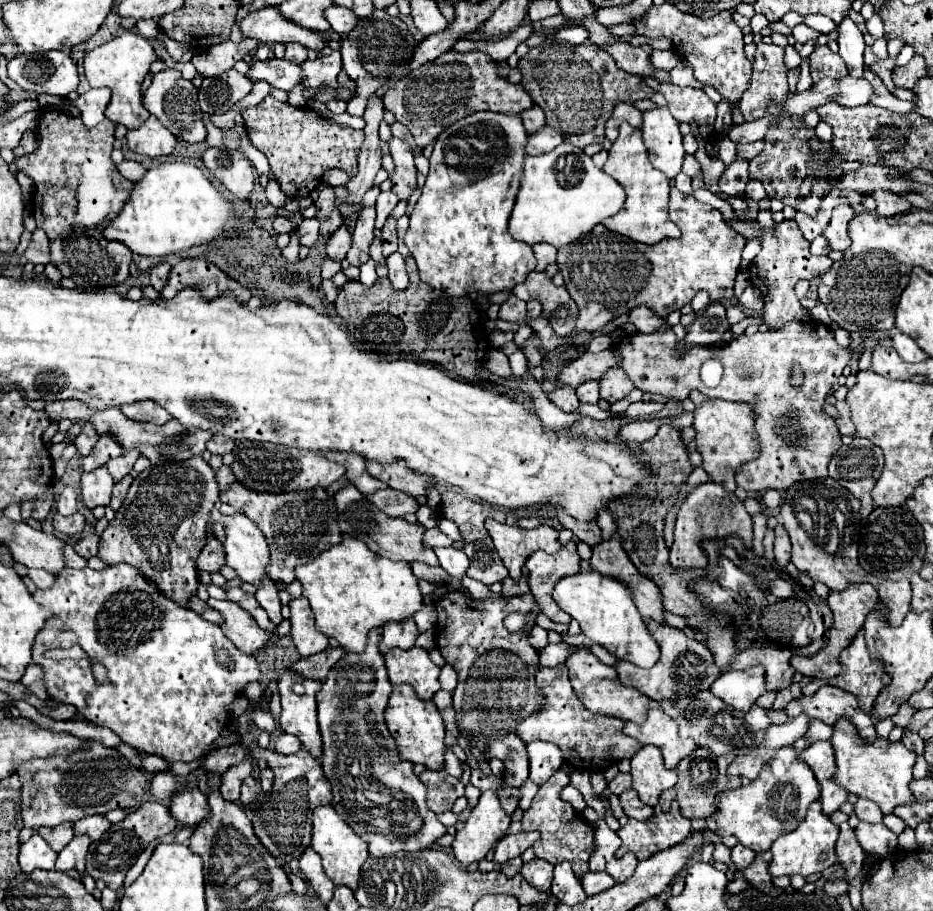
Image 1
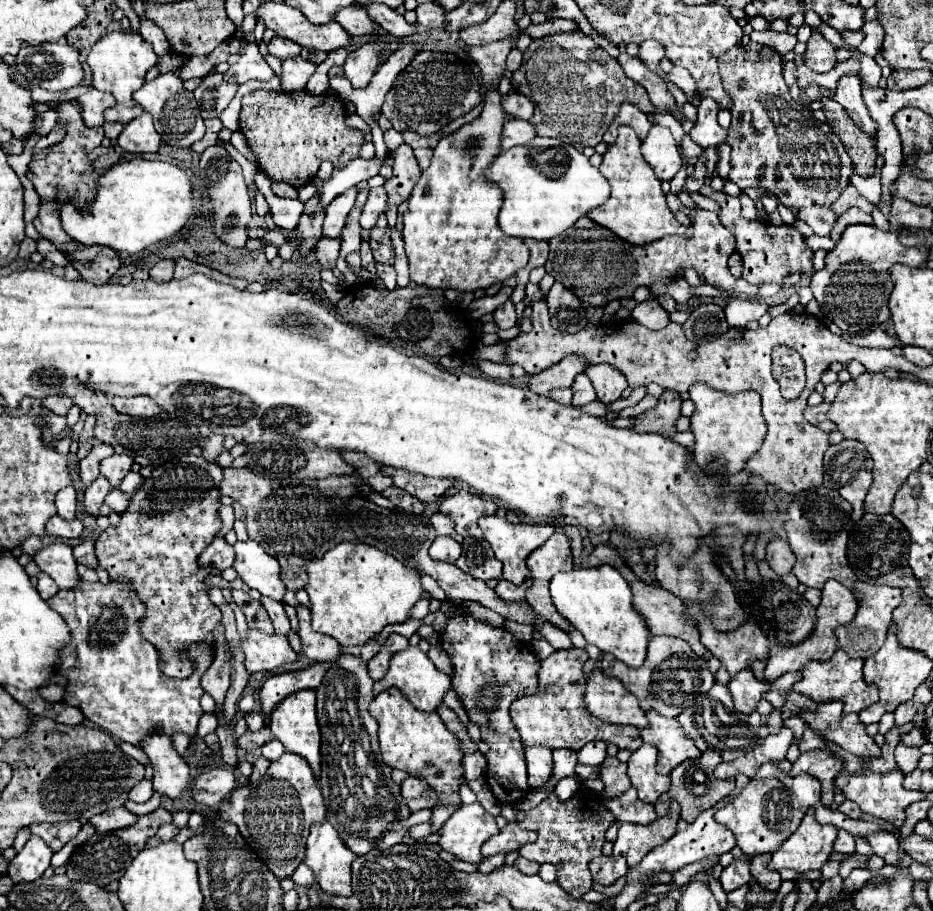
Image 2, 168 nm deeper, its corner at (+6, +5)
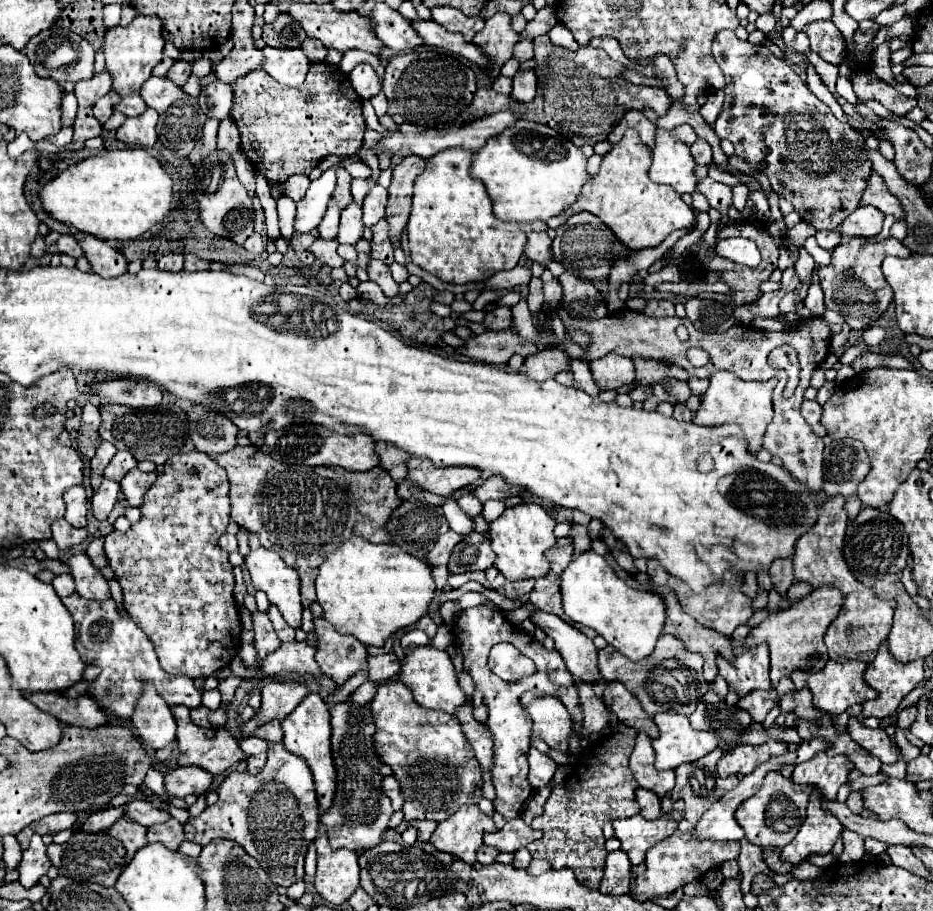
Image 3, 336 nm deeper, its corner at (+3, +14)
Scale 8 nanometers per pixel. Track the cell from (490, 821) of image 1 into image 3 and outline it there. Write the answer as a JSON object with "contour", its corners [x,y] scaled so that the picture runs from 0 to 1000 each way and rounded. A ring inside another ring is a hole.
{"contour":[[[496,884],[468,906],[460,923],[471,934],[479,934],[501,947],[509,947],[511,934],[518,928],[518,917],[524,912],[531,912],[528,899],[511,884]]]}

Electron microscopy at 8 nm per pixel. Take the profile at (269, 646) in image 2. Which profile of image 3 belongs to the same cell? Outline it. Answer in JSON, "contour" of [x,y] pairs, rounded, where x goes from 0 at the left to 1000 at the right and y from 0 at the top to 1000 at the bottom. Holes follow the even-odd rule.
{"contour":[[[325,704],[301,706],[293,717],[280,723],[278,734],[284,741],[297,741],[301,737],[318,737],[318,739],[335,739],[335,741],[344,739],[338,726],[338,710]]]}

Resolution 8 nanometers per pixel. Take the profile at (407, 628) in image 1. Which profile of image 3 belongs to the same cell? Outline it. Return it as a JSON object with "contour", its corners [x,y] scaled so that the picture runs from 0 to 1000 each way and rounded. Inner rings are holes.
{"contour":[[[421,715],[411,717],[411,719],[402,719],[402,721],[395,719],[393,728],[395,728],[395,745],[398,748],[411,750],[428,739],[428,723]]]}

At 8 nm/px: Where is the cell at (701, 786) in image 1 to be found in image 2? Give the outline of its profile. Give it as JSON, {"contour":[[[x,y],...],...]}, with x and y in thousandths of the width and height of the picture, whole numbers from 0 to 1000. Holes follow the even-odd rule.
{"contour":[[[755,825],[752,832],[740,834],[740,836],[731,836],[729,841],[725,841],[720,845],[720,850],[718,850],[720,852],[720,863],[718,863],[716,872],[718,872],[720,878],[725,878],[729,883],[731,898],[737,905],[742,905],[750,891],[763,887],[767,880],[772,880],[774,876],[778,876],[778,874],[782,874],[787,869],[787,856],[770,856],[763,850],[765,843],[767,843],[767,839],[772,839],[772,836],[774,836],[772,828],[767,828],[767,825]],[[746,852],[755,852],[755,856],[748,858]]]}

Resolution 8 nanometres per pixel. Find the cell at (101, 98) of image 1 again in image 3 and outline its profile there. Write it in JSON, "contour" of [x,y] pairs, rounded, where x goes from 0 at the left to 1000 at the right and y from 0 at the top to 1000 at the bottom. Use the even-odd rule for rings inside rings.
{"contour":[[[123,100],[115,102],[113,106],[108,106],[108,109],[102,113],[102,117],[100,117],[100,126],[102,126],[108,135],[113,135],[113,133],[119,128],[121,117],[123,117],[128,111],[130,111],[130,106],[128,106]]]}

